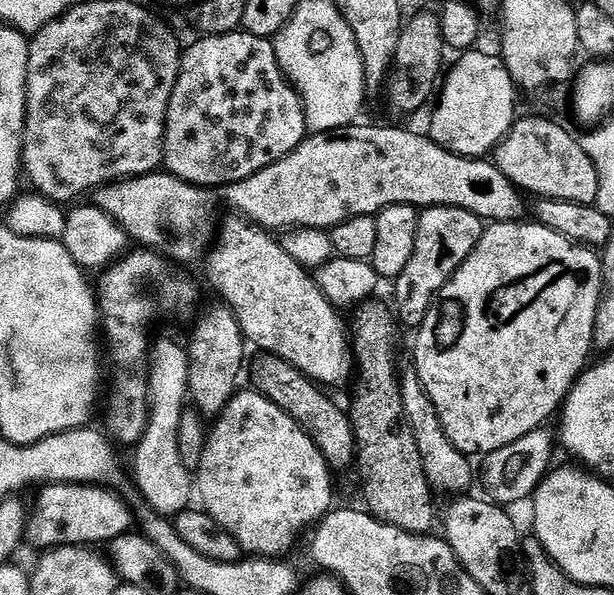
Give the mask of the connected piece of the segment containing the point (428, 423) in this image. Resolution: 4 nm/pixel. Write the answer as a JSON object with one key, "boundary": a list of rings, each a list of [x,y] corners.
{"boundary":[[[408,366],[405,372],[403,369],[399,373],[399,378],[404,423],[412,431],[412,437],[416,439],[418,454],[424,467],[424,474],[428,477],[429,485],[436,490],[441,488],[444,492],[456,492],[452,494],[467,493],[464,491],[472,484],[473,461],[465,453],[460,452],[454,446],[454,442],[450,442],[450,438],[444,433],[444,427],[438,418],[434,402],[430,402],[415,367]]]}

